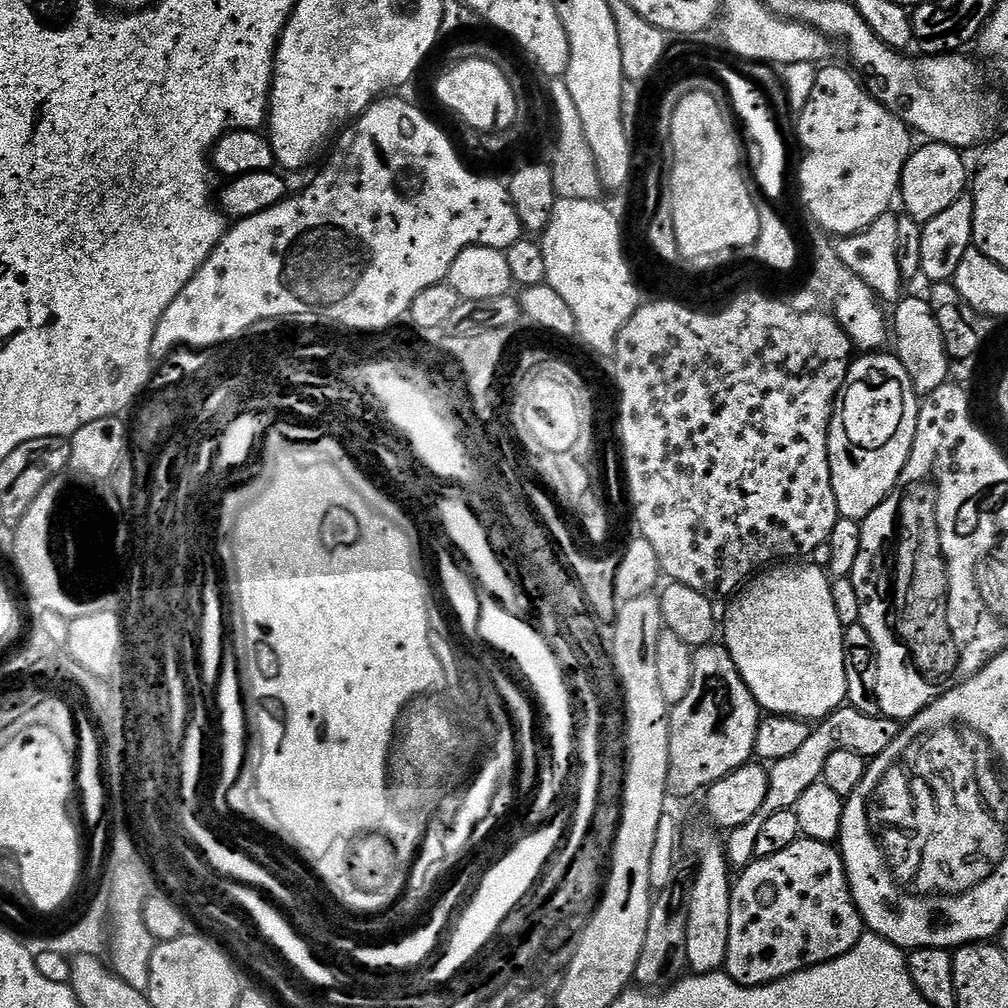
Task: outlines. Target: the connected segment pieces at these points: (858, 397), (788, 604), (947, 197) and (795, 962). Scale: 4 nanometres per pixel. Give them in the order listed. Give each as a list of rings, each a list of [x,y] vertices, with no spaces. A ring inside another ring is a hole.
[[[877,350],[853,359],[828,427],[830,478],[843,519],[864,521],[896,489],[914,446],[920,405],[910,374],[891,351]]]
[[[811,562],[769,567],[761,571],[732,602],[728,608],[728,617],[722,620],[722,640],[734,658],[746,686],[754,694],[756,703],[765,713],[819,722],[847,701],[845,627],[834,610],[832,580],[825,569]]]
[[[924,142],[908,157],[904,173],[900,179],[899,199],[904,199],[903,211],[911,215],[922,226],[929,224],[942,210],[954,206],[960,196],[965,195],[970,184],[968,168],[964,165],[961,149],[948,144]]]
[[[801,838],[793,842],[786,850],[781,850],[778,854],[761,856],[753,859],[752,863],[743,869],[740,877],[735,877],[732,886],[732,897],[730,898],[730,942],[726,946],[726,962],[723,971],[734,982],[744,984],[747,988],[756,988],[760,984],[773,984],[776,980],[781,980],[787,976],[793,976],[803,968],[813,968],[819,964],[830,962],[842,954],[846,954],[858,942],[858,938],[863,936],[866,929],[864,920],[860,917],[860,912],[856,908],[856,903],[852,897],[852,891],[848,885],[848,875],[844,869],[844,859],[839,851],[832,844],[824,844],[820,840],[809,840]]]

